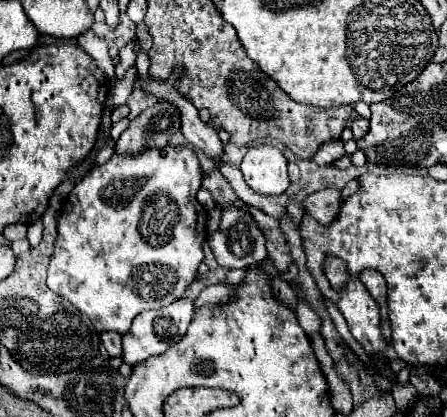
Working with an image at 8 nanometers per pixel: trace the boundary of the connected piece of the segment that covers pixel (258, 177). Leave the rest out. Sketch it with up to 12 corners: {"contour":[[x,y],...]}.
{"contour":[[276,146],[248,150],[246,184],[264,196],[290,186],[288,160]]}

